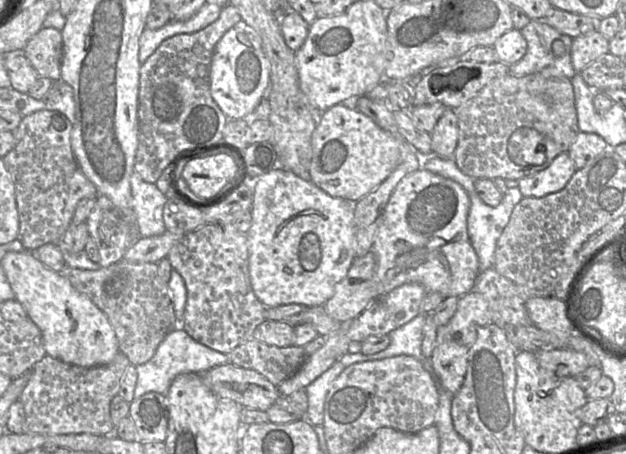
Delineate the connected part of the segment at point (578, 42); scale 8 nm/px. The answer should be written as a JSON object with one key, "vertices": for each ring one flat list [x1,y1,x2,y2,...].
{"vertices":[[589,31,575,37,571,46,574,69,580,73,585,67,609,52,609,40,599,31]]}

